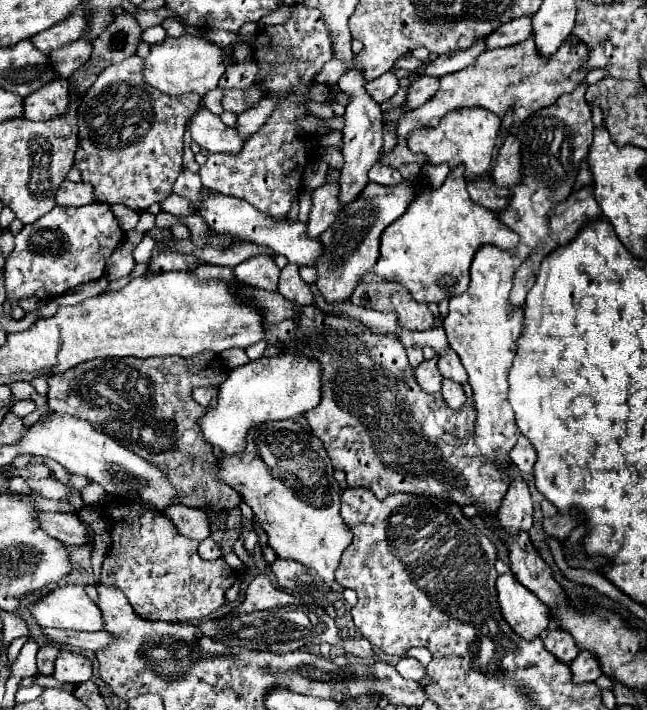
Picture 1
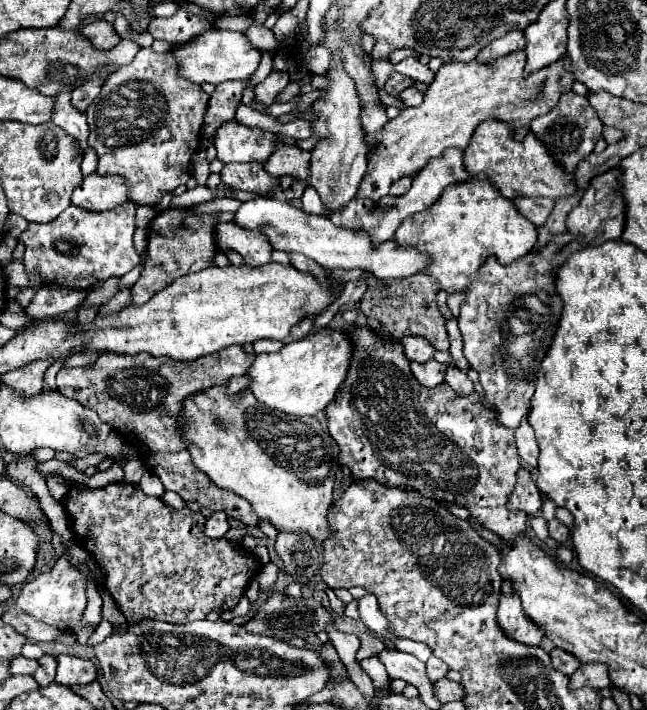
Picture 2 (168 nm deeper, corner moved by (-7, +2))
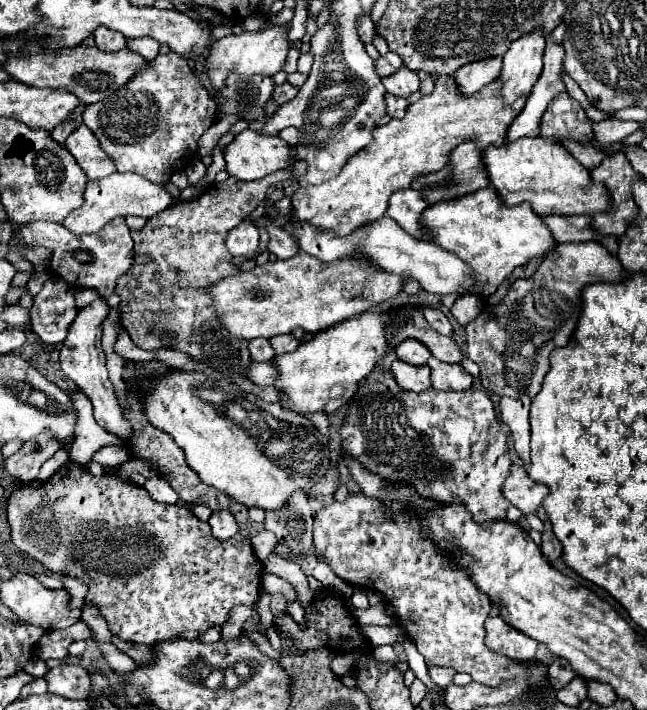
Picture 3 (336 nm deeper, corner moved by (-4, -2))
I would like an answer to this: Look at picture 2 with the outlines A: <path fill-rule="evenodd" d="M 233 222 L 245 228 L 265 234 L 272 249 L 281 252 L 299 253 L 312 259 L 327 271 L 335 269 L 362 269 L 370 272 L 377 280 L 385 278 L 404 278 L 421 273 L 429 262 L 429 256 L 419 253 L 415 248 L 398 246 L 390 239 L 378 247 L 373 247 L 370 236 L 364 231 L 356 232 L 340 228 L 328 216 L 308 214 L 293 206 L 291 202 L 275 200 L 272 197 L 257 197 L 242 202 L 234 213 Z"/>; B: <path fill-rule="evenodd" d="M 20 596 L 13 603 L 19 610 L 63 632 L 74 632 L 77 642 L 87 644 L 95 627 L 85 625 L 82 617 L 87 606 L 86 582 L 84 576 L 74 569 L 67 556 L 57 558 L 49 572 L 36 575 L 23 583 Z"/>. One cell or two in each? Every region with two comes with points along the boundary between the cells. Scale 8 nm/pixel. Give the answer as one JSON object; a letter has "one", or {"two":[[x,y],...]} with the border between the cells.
{"A":"one","B":"one"}

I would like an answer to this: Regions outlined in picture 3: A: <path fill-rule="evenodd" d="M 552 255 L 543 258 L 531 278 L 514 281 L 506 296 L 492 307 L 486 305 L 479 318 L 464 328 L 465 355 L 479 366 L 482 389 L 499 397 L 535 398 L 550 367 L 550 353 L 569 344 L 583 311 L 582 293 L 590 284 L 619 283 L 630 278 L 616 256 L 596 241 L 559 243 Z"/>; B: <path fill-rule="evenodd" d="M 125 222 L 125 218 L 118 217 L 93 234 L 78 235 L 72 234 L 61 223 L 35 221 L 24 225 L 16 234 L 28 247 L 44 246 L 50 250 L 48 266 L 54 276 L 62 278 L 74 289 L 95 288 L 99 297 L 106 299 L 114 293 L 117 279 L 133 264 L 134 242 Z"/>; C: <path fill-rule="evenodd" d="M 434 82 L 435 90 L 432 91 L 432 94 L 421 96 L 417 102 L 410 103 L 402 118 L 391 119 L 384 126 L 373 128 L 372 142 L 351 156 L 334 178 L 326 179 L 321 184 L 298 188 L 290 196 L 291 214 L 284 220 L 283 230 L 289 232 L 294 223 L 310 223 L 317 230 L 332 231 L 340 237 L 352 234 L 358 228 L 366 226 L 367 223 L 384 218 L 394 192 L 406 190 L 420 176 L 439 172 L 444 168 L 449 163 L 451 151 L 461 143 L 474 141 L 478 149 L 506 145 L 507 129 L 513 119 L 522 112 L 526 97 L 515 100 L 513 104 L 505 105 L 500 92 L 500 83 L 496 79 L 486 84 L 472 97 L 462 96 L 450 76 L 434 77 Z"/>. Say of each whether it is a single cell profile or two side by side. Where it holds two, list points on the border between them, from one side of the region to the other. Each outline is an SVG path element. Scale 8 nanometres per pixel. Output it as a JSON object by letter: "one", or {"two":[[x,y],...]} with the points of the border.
{"A":"one","B":"one","C":"one"}

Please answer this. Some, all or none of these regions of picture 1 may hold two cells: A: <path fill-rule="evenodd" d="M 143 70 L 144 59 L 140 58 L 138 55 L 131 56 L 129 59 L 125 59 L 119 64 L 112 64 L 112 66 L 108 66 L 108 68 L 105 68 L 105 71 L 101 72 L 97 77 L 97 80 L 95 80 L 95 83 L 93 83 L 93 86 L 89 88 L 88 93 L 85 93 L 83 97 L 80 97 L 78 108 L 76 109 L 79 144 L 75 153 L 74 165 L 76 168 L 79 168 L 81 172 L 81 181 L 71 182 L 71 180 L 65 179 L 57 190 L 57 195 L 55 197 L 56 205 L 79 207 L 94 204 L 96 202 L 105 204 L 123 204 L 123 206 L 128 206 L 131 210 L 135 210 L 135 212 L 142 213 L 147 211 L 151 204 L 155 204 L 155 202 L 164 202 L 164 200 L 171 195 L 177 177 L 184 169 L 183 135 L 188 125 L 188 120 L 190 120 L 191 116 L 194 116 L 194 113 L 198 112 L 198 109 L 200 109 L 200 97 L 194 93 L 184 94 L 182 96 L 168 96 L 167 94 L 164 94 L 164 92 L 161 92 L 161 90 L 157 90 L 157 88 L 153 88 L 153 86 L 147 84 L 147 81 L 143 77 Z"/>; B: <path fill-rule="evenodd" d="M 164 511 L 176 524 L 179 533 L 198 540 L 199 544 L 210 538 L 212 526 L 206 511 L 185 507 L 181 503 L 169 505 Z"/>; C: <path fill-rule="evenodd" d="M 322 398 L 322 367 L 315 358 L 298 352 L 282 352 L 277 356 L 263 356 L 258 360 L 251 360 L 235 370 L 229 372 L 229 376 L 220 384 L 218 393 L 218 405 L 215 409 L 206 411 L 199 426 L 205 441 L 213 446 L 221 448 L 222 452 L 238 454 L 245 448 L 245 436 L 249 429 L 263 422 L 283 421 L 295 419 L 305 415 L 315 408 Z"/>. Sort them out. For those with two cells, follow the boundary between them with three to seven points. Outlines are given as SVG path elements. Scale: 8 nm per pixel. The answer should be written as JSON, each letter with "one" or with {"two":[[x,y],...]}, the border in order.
{"A":{"two":[[81,181],[86,181],[92,186],[98,201]]},"B":"one","C":"one"}

